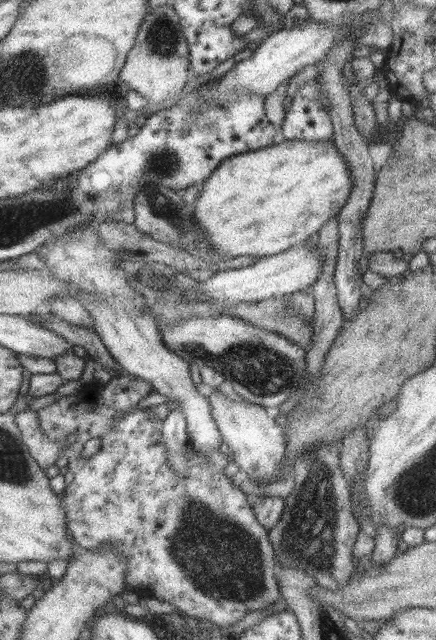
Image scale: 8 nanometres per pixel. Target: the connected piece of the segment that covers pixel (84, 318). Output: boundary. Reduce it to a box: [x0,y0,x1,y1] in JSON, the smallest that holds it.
[44,296,94,330]

